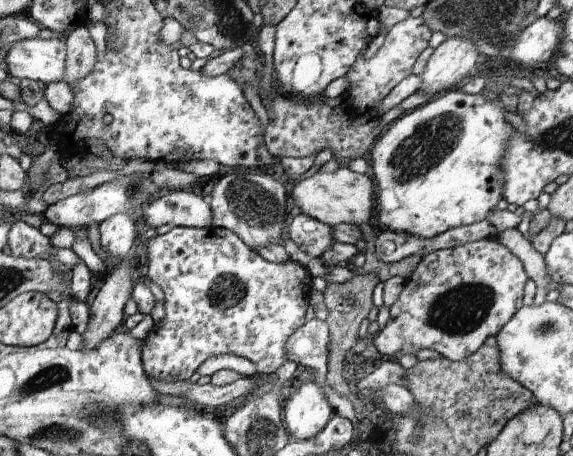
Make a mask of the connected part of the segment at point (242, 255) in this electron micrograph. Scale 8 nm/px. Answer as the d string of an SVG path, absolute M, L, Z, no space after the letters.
M213 226L209 228L173 227L165 234L157 234L157 236L149 238L147 253L147 276L153 280L153 283L160 286L165 294L165 318L163 318L163 322L161 322L159 326L153 325L153 328L151 328L151 331L145 338L145 348L142 352L144 370L149 377L153 377L155 380L162 380L163 382L175 382L175 380L186 381L189 377L193 376L193 373L197 371L197 368L199 368L207 358L219 356L219 354L235 354L235 356L247 358L247 360L251 360L251 362L257 366L257 372L259 372L259 374L273 374L275 370L287 360L287 350L285 350L285 346L287 346L289 336L291 336L295 330L299 330L299 328L307 322L305 314L307 314L307 308L310 305L308 301L310 300L313 280L307 268L303 268L300 263L292 260L285 262L285 264L269 262L265 260L260 253L250 249L248 245L244 243L244 240L241 240L241 237L237 236L237 233L225 228L215 228Z

